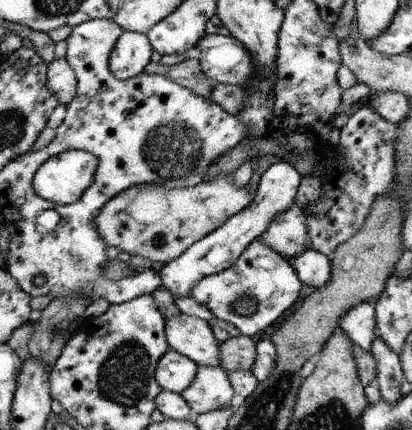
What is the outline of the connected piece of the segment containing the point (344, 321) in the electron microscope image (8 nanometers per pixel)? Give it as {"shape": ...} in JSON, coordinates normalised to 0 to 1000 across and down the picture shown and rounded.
{"shape":[[[886,702],[857,709],[845,728],[828,740],[823,763],[881,816],[898,819],[915,772],[910,733],[910,712],[900,705]]]}

